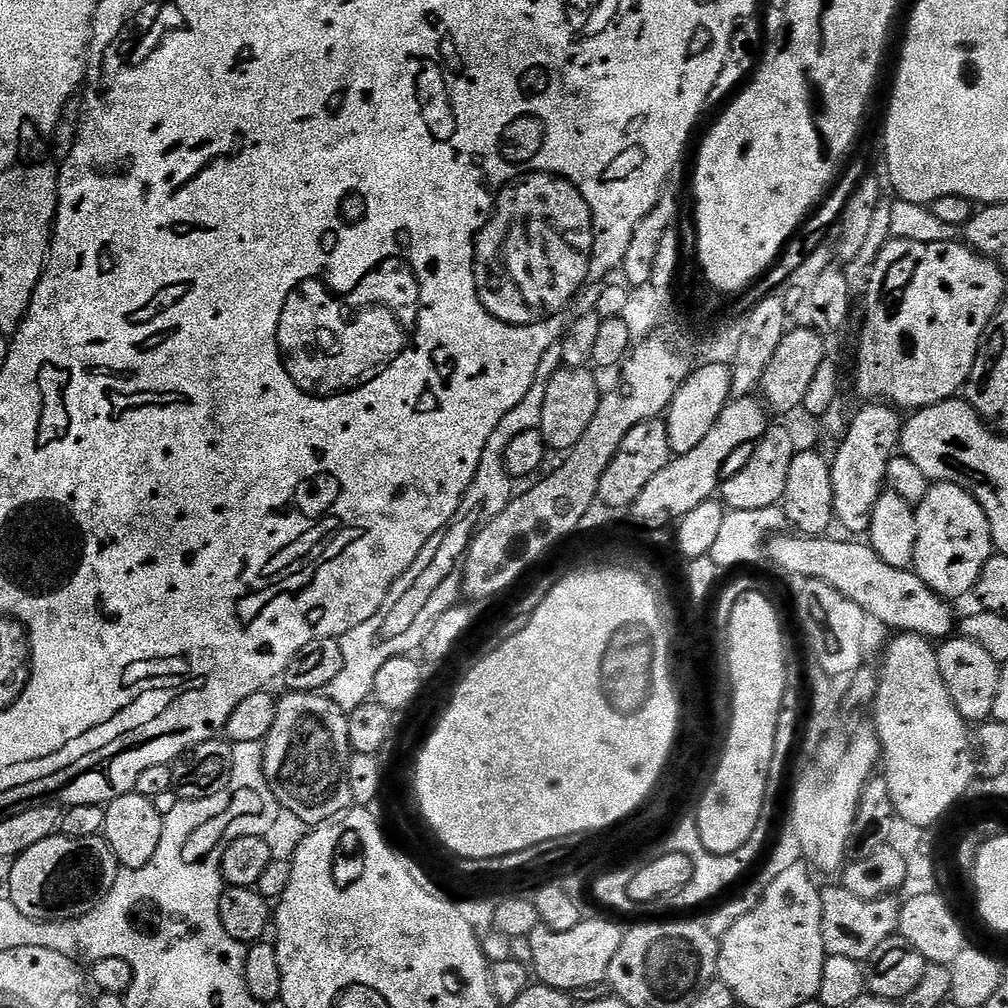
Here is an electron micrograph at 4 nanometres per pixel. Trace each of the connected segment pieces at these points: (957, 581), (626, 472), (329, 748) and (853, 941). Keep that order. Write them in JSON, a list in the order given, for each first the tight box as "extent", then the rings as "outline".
[{"extent":[912,483,994,602],"outline":[[[933,483],[929,487],[926,498],[922,498],[920,504],[915,505],[916,521],[918,522],[918,542],[914,542],[914,558],[912,568],[916,575],[930,586],[939,596],[943,596],[949,602],[956,602],[959,596],[964,596],[975,589],[978,578],[982,574],[982,566],[994,555],[992,543],[992,531],[990,522],[970,492],[957,484]]]},{"extent":[598,418,673,509],"outline":[[[660,418],[641,419],[640,424],[633,426],[622,438],[613,460],[606,466],[598,498],[607,506],[631,509],[638,494],[642,494],[642,486],[646,486],[646,482],[650,482],[650,478],[654,478],[654,474],[658,474],[658,470],[662,470],[671,459],[673,454],[667,423]]]},{"extent":[262,691,354,826],"outline":[[[289,691],[287,695],[277,699],[274,726],[270,726],[270,734],[262,742],[266,782],[285,813],[293,812],[298,819],[305,820],[308,826],[319,826],[353,807],[348,761],[354,753],[348,741],[348,713],[343,712],[327,694]]]},{"extent":[820,883,901,962],"outline":[[[839,883],[820,888],[822,898],[822,942],[828,956],[838,958],[854,958],[866,962],[882,942],[897,935],[900,926],[901,901],[896,898],[867,900],[858,898],[858,894],[850,894]]]}]

